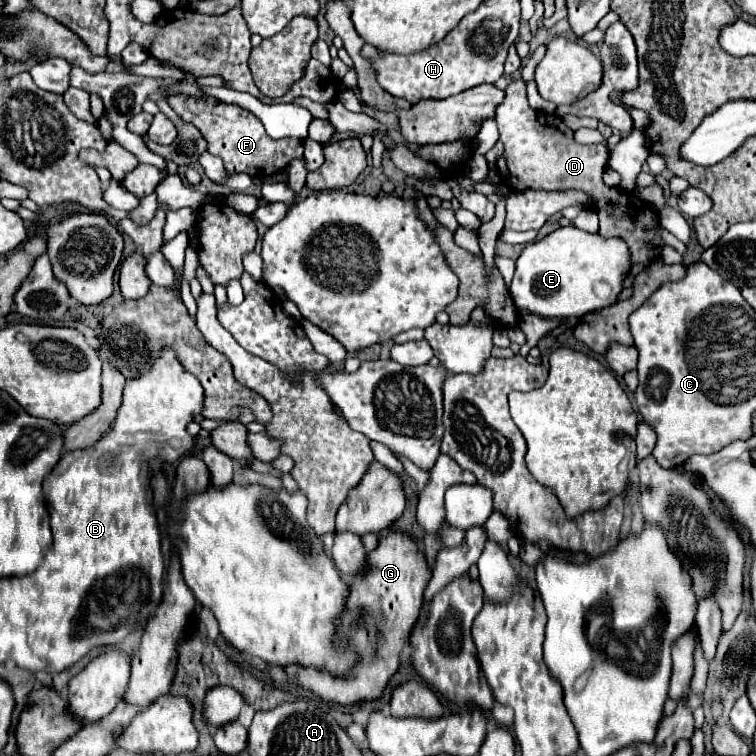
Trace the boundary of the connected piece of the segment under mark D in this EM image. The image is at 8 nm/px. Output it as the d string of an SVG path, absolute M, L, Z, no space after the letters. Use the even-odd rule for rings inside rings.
M522 79L512 81L508 85L506 99L500 105L500 109L496 109L496 123L500 139L504 141L504 153L496 163L502 185L514 191L578 189L594 201L594 211L600 217L600 235L606 239L620 237L628 243L632 265L640 263L646 267L662 255L666 243L660 237L658 213L650 205L644 205L636 193L628 195L622 189L608 187L602 181L608 163L608 147L604 143L580 145L574 141L572 129L568 129L560 117L534 111L528 105L526 83Z

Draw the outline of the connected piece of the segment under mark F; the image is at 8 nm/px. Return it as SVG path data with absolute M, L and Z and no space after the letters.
M170 95L166 101L182 121L192 123L202 133L202 137L208 141L208 151L224 159L224 169L230 175L248 173L256 179L266 179L278 171L284 171L292 159L302 157L304 143L300 139L270 139L262 121L238 105L222 103L210 95Z

